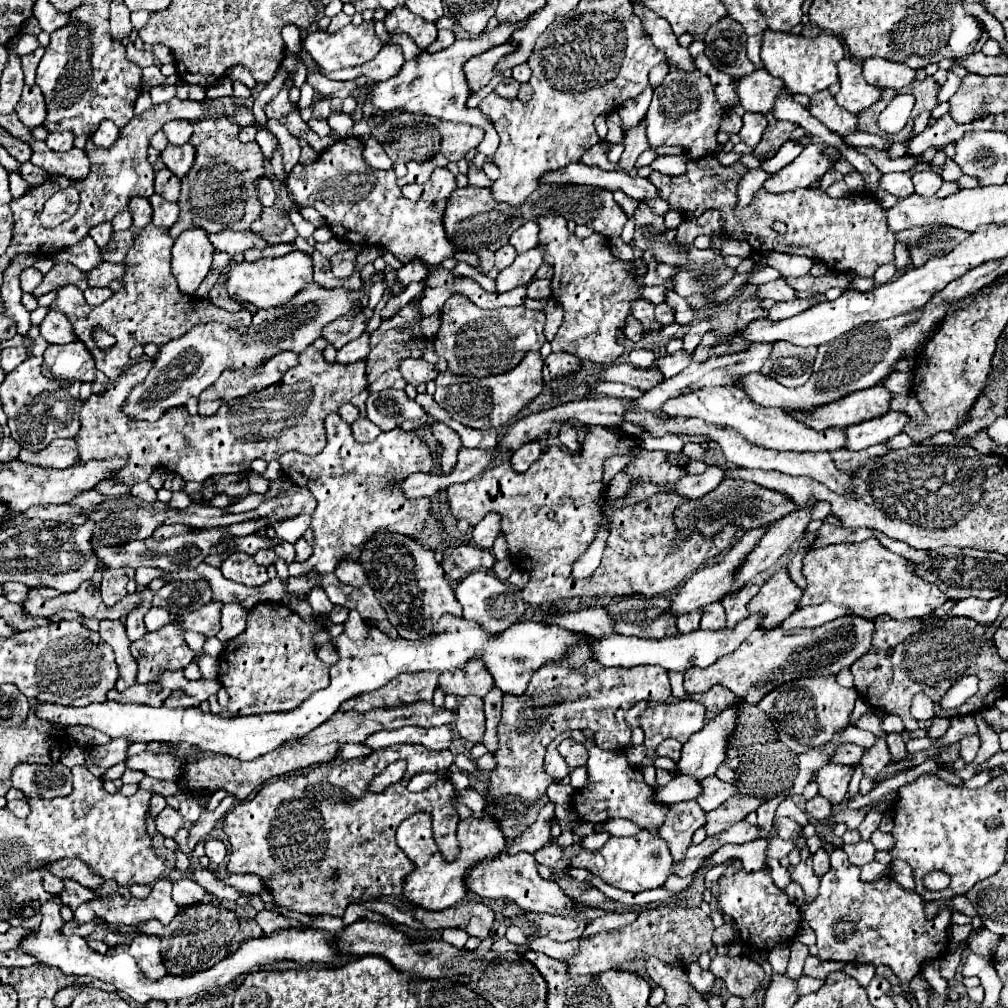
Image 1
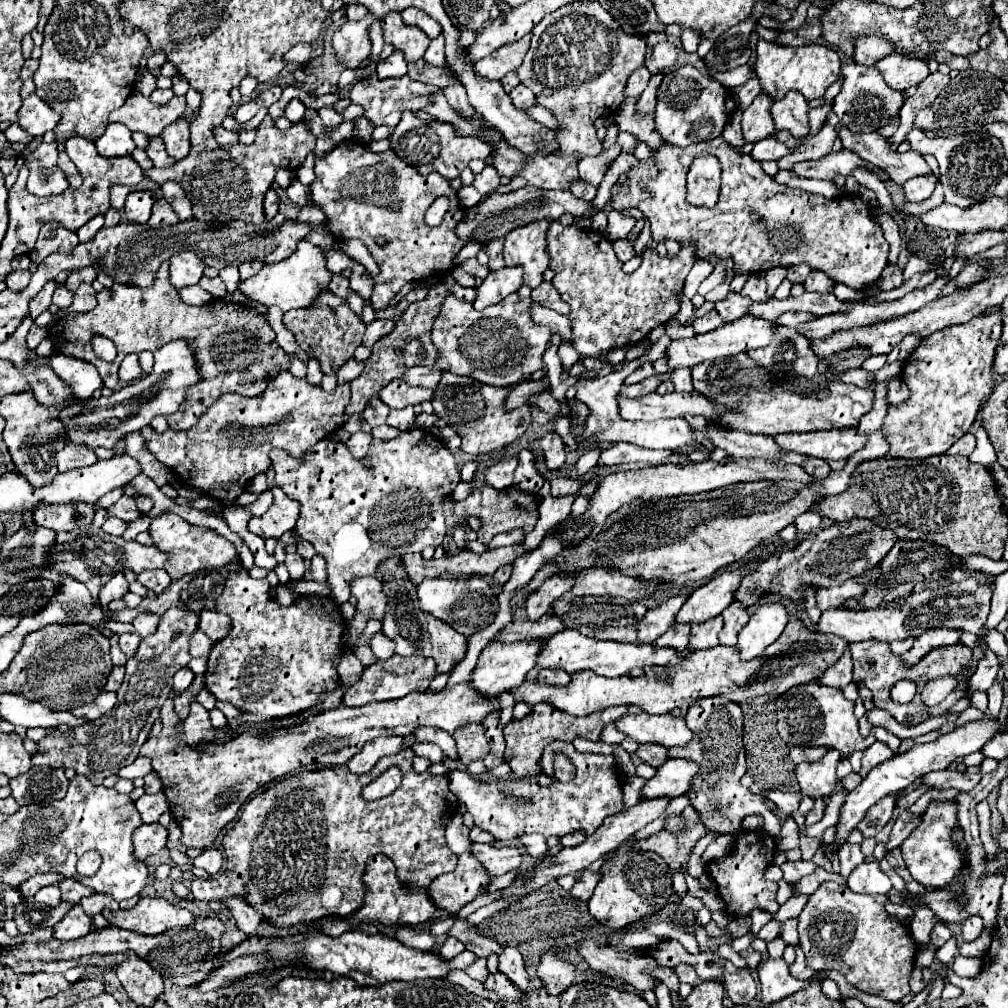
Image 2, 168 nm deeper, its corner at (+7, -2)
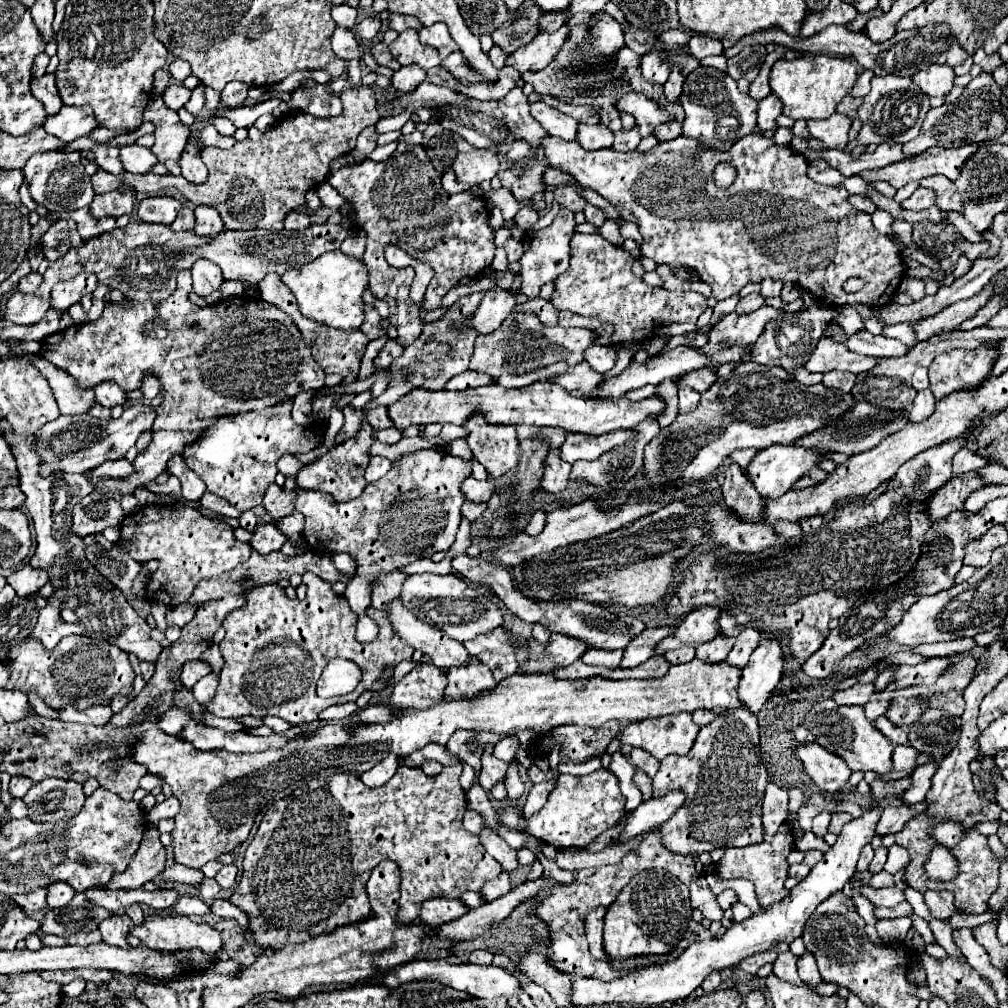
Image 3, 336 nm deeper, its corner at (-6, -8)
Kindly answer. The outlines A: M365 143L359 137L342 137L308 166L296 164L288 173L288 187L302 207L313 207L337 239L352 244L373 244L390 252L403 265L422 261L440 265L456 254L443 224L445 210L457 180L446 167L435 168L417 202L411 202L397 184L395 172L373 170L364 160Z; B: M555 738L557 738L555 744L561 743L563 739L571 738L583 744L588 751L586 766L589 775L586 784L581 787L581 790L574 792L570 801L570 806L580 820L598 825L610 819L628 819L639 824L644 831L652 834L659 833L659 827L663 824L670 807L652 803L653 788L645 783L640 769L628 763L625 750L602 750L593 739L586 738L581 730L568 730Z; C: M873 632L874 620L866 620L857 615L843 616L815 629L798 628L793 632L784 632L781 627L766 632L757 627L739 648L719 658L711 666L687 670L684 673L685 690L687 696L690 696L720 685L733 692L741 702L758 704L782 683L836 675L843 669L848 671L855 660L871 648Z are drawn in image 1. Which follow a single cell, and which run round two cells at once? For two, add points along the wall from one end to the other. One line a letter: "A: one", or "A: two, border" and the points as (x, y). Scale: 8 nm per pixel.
A: one
B: one
C: one

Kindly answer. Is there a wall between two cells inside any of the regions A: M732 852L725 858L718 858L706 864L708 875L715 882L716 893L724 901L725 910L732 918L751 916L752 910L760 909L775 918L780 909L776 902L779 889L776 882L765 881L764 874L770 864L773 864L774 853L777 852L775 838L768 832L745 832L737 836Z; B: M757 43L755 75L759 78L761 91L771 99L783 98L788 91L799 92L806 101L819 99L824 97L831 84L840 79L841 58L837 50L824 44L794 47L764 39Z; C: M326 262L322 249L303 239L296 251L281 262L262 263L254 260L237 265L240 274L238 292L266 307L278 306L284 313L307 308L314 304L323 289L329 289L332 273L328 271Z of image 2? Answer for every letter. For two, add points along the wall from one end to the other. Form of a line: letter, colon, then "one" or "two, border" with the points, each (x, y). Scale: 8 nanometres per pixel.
A: one
B: one
C: two, border (263, 263), (256, 273), (240, 279)

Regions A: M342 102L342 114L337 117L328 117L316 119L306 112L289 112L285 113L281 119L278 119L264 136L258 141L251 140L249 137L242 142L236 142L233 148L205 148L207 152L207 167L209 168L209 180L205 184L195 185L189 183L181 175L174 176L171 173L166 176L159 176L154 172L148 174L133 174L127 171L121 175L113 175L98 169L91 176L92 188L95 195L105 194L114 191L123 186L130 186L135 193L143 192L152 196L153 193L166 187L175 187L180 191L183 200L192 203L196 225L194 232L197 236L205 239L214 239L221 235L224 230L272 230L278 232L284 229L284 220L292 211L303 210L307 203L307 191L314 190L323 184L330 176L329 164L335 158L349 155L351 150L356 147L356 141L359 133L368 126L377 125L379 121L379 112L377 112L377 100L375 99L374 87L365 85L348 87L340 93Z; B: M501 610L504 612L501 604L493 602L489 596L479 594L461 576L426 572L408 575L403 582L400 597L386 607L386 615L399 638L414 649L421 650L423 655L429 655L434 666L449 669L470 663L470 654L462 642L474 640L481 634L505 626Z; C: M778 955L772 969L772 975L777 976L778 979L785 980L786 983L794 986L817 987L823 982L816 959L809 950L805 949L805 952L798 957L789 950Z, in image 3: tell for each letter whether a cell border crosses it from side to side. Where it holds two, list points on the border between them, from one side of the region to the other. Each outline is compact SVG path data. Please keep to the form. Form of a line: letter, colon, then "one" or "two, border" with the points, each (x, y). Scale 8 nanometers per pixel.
A: two, border (194, 207), (196, 205), (211, 206), (220, 216), (226, 229)
B: two, border (400, 597), (399, 599), (402, 604), (416, 617), (431, 626), (438, 627), (461, 642)
C: two, border (798, 957), (797, 973), (804, 984)

